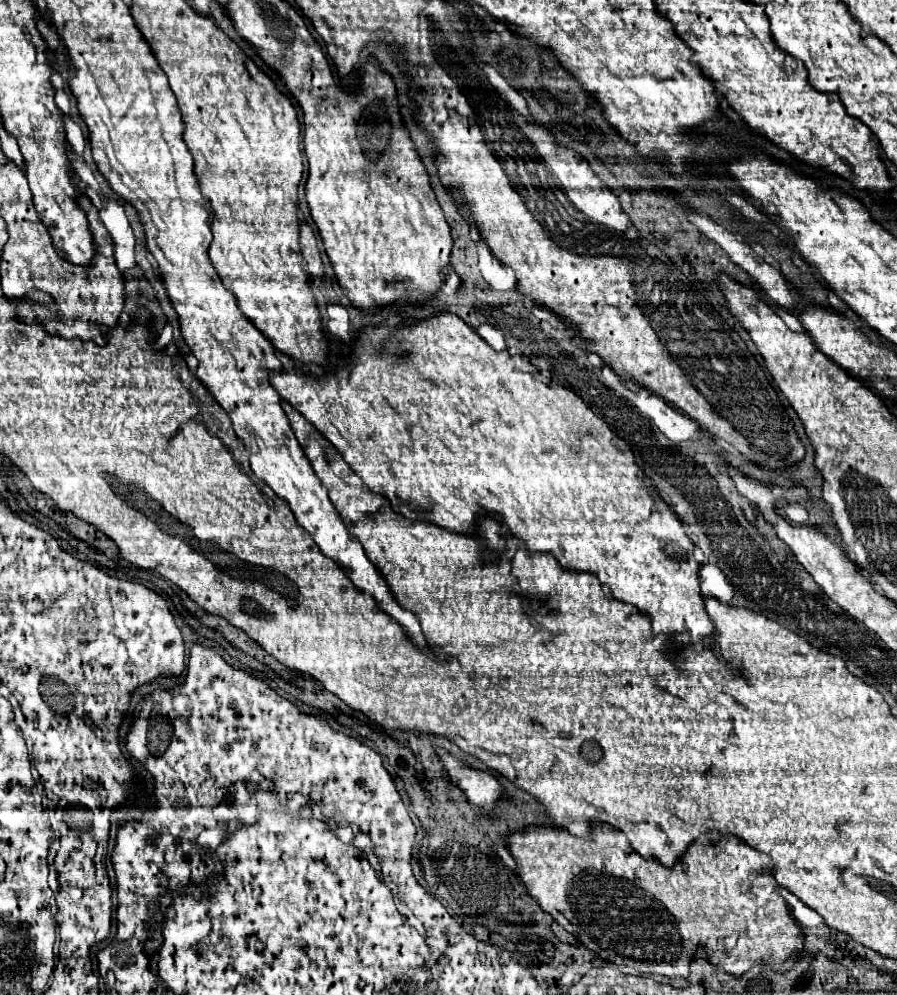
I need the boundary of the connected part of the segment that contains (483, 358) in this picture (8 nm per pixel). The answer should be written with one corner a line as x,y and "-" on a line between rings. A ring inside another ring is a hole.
389,306
392,310
388,314
388,318
386,323
381,326
375,326
375,329
367,329
363,335
361,335
361,339
359,339
359,343
357,343
357,355
351,355
351,365
353,365
353,373
349,371
349,367
339,367
335,373
329,373
327,377
321,377
321,379
311,379
311,377
301,377
299,373
293,373
293,371
281,371
281,373
271,373
269,377
271,377
271,385
275,385
275,389
277,389
277,393
287,401
287,403
291,403
311,425
315,425
315,429
327,439
327,441
331,441
331,445
335,445
335,449
343,455
343,459
351,465
351,469
363,479
363,483
373,491
373,493
379,493
379,495
383,495
383,497
387,497
389,499
389,503
391,503
391,507
395,509
395,513
403,513
403,515
409,515
409,511
413,513
413,517
417,515
417,517
423,517
425,521
431,521
433,525
441,525
441,527
445,527
445,529
451,529
453,533
475,533
475,525
477,525
477,519
479,519
479,515
483,515
483,513
487,513
487,515
491,515
491,517
495,517
497,521
501,521
503,525
507,525
507,527
503,527
503,537
517,537
517,539
523,539
525,541
525,545
527,545
527,549
531,551
531,553
549,553
549,555
553,555
555,559
557,559
557,563
563,567
563,569
571,569
571,571
587,571
587,573
593,573
597,579
599,579
599,583
601,585
609,585
609,589
611,589
611,595
617,599
617,601
623,601
623,603
631,603
631,605
635,605
641,613
647,613
649,617
651,617
651,623
653,623
653,633
655,635
667,635
667,637
671,637
671,641
675,641
675,643
679,643
679,645
691,645
691,641
703,641
703,637
711,637
711,633
715,633
715,627
711,625
711,621
709,621
709,617
707,617
707,611
703,609
703,595
701,595
701,587
699,587
699,569
701,569
701,565
695,561
695,557
693,557
693,543
689,545
689,537
687,537
687,533
683,531
683,525
681,525
681,521
677,519
677,515
671,511
671,507
665,503
665,501
661,501
661,499
657,499
649,489
647,489
647,485
645,485
645,481
643,481
643,471
639,469
639,465
635,463
635,457
633,457
633,453
631,453
631,449
625,445
625,441
623,439
619,439
597,415
593,415
593,411
581,401
581,399
577,399
577,397
573,397
573,395
557,395
551,387
547,387
541,379
539,379
539,375
537,373
533,373
533,369
531,369
531,363
527,361
527,359
523,359
521,355
515,355
515,357
511,357
509,355
509,351
505,349
505,351
495,351
493,347
489,347
469,325
465,325
457,315
451,315
451,313
441,313
441,315
435,315
433,319
429,319
429,321
425,321
425,323
421,323
421,325
415,325
415,327
411,327
411,329
407,329
407,327
399,327
399,316
403,315
403,310
405,307
402,306
-
405,345
405,349
409,349
407,353
403,353
403,355
395,355
395,347
403,347
-
381,347
385,347
387,349
387,353
381,353
379,349

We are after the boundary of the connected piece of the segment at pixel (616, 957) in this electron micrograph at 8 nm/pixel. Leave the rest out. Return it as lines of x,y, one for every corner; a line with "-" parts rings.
597,823
595,829
591,831
591,835
593,835
591,839
579,839
579,837
571,835
569,831
561,831
561,829
553,829
553,827
527,827
523,833
515,833
515,835
509,837
509,853
517,861
521,881
525,883
529,895
535,897
535,901
541,905
541,909
547,911
561,927
565,927
579,943
583,943
587,949
595,951
601,959
611,961
615,965
631,967
631,969
635,969
641,975
663,975
663,969
665,969
663,965
665,963
673,963
673,961
687,961
689,963
689,961
695,959
697,947
703,947
705,953
707,953
709,963
713,963
717,967
721,965
721,969
725,973
733,975
733,977
741,977
743,973
747,973
751,969
753,963
759,963
759,961
769,961
769,963
775,965
777,973
787,973
787,971
793,969
795,959
801,957
805,935
803,935
801,927
795,923
795,917
791,915
787,901
777,893
779,883
773,877
775,865
773,865
773,859
767,853
759,853
759,851
751,849
749,845
745,845
743,841
737,841
735,837
721,839
719,845
713,845
713,841
707,841
705,837
701,837
701,841
691,845
689,853
673,869
667,869
655,859
645,861
639,853
635,853
631,849
627,837
621,831
617,831
617,829
609,827
609,825

